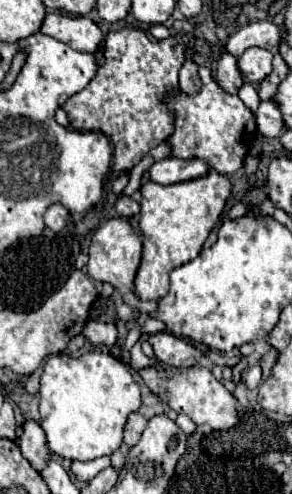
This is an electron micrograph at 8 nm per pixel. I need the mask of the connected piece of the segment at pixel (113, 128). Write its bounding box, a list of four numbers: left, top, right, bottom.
[65,27,185,171]

